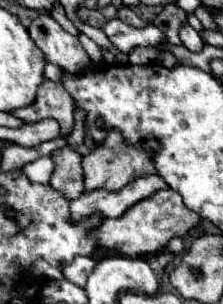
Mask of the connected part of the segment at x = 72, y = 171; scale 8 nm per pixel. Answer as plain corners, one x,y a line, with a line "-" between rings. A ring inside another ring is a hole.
69,147
57,149
51,153
55,161
55,171
51,175
51,185
57,189
63,197
69,201
79,197
85,187
83,187
83,169
81,169
81,155

